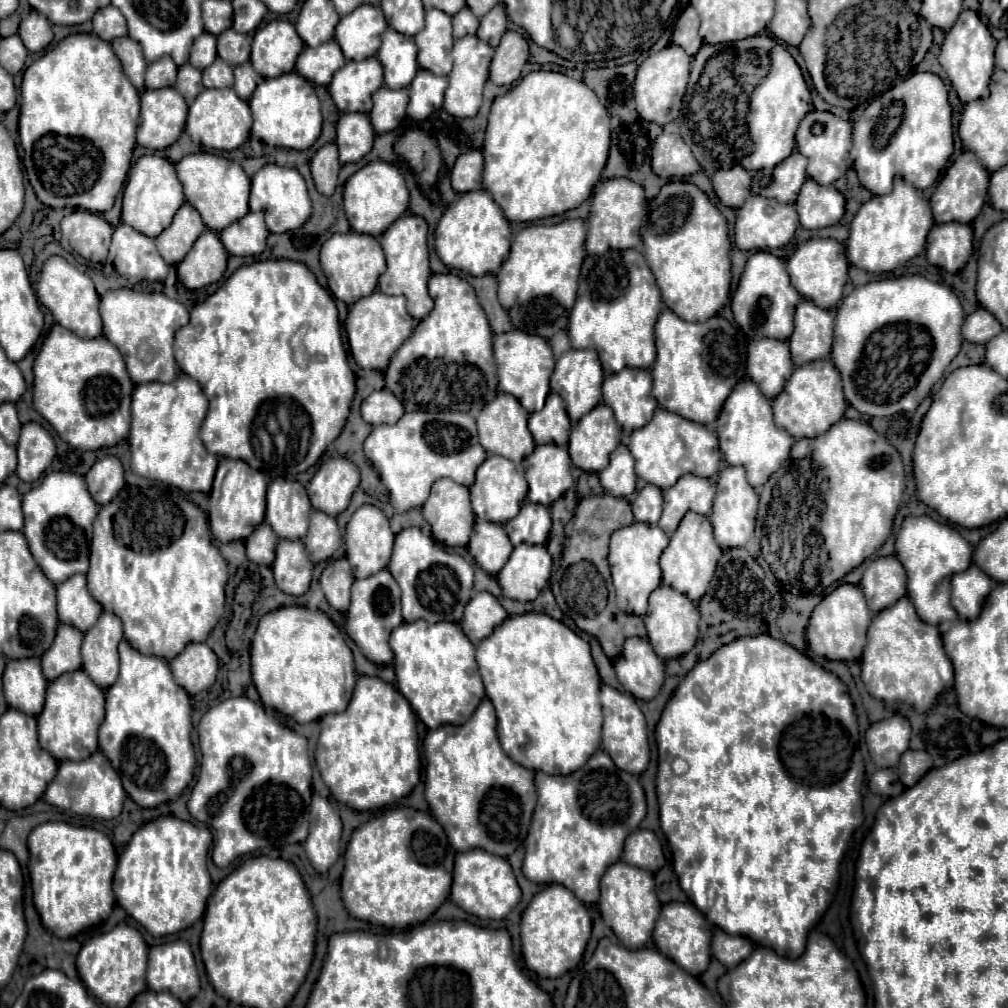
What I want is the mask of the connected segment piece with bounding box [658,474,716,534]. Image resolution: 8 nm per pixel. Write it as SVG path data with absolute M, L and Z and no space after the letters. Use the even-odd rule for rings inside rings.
M696 474L682 476L672 488L664 490L664 512L658 526L666 534L672 534L688 510L708 516L714 492L716 492L714 480Z

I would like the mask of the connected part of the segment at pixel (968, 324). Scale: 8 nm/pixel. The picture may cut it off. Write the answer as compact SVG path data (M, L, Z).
M978 308L966 318L962 326L962 336L964 340L974 344L986 344L994 336L998 336L1002 330L1004 330L1002 324L998 324L998 320L990 312L986 312L984 308Z

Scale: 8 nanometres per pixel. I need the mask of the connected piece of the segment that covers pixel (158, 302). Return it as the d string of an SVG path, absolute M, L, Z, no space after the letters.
M118 288L102 296L100 316L104 322L104 336L122 352L122 356L126 356L126 366L134 384L144 384L150 380L170 382L176 378L172 340L174 332L188 324L188 310L184 304L162 292Z

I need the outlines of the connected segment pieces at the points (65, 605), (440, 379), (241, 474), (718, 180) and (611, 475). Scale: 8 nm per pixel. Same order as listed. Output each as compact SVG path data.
M74 574L56 586L58 618L62 624L70 624L80 632L86 632L98 620L102 606L90 596L86 588L86 576Z
M432 274L428 294L434 300L434 308L390 358L384 374L386 388L402 402L406 412L472 410L472 414L478 414L482 404L496 396L498 386L488 318L476 300L474 288L458 276Z
M224 458L220 464L228 466L228 472L222 478L220 494L212 494L212 506L210 506L210 528L218 542L232 542L232 540L244 540L250 536L250 532L262 524L266 511L267 476L264 472L254 472L244 460L230 460Z
M742 166L730 170L718 170L712 176L712 188L718 194L720 202L730 208L740 208L750 194L750 174Z
M620 444L610 454L610 464L598 474L600 484L612 496L630 496L636 490L636 474L634 474L634 458L630 450Z

